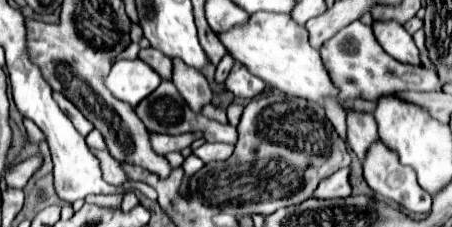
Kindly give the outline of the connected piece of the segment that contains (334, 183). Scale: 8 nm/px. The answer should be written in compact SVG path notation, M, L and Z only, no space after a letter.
M349 168L347 170L337 170L331 178L327 178L327 182L321 182L317 186L317 190L313 192L313 198L319 200L335 200L335 198L347 198L351 194L351 186L349 186Z

